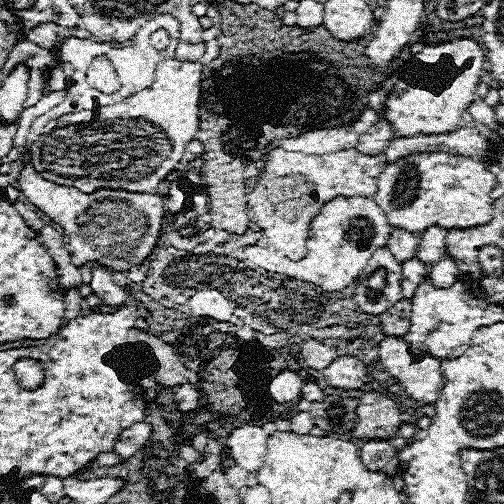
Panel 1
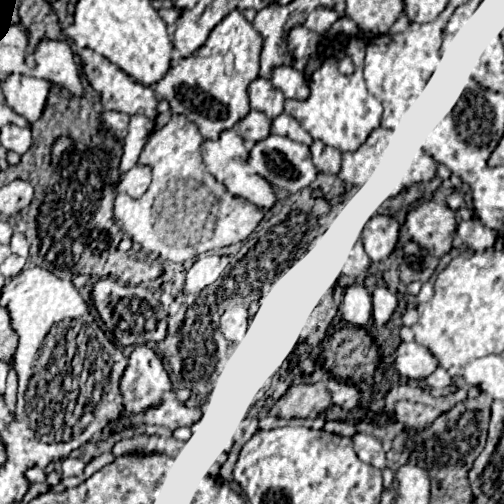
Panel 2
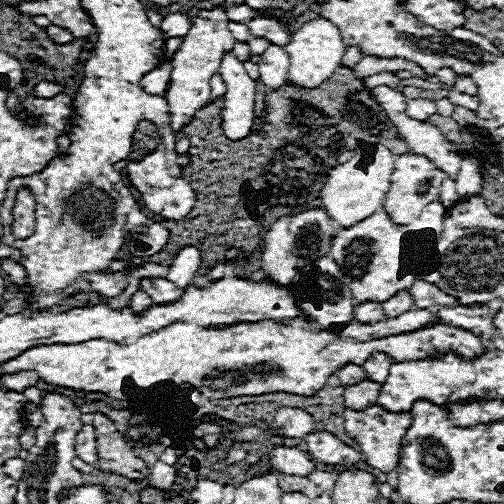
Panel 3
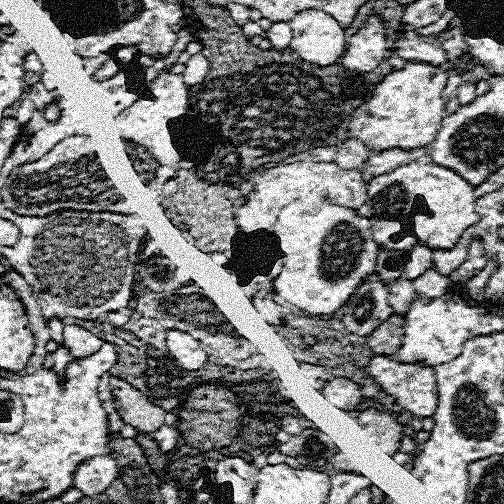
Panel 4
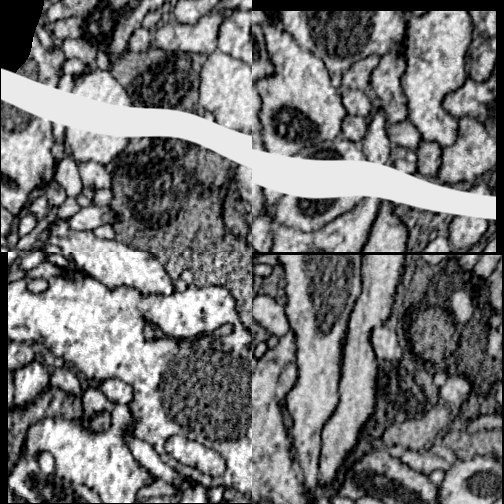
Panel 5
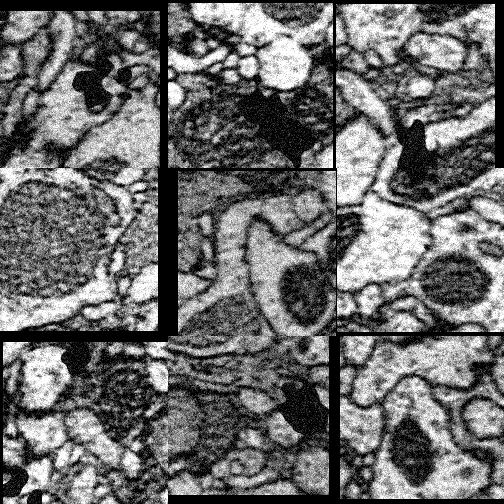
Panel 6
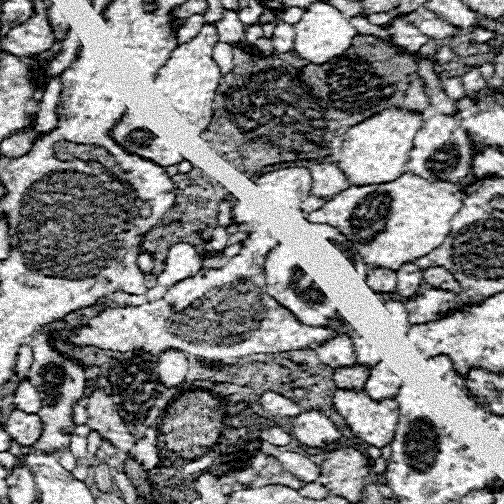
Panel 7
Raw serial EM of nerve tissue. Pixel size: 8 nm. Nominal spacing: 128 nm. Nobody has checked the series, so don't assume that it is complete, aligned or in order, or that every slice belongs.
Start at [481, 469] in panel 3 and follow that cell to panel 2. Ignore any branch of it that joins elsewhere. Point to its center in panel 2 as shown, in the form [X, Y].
[460, 122]

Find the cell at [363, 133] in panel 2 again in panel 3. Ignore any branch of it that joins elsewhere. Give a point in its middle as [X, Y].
[495, 376]

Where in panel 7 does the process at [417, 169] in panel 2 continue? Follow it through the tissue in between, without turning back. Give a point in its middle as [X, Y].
[374, 423]

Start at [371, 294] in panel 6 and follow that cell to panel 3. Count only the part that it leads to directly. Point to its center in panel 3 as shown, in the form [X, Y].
[398, 304]

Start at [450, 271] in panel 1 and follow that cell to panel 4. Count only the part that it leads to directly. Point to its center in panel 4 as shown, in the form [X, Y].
[431, 286]

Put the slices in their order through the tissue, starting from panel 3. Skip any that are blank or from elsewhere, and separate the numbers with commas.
3, 5, 7, 6, 4, 1, 2

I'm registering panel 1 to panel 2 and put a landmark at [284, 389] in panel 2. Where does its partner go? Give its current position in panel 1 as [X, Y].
[171, 323]

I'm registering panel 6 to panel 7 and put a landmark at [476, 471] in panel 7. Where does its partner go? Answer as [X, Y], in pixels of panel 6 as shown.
[461, 488]

